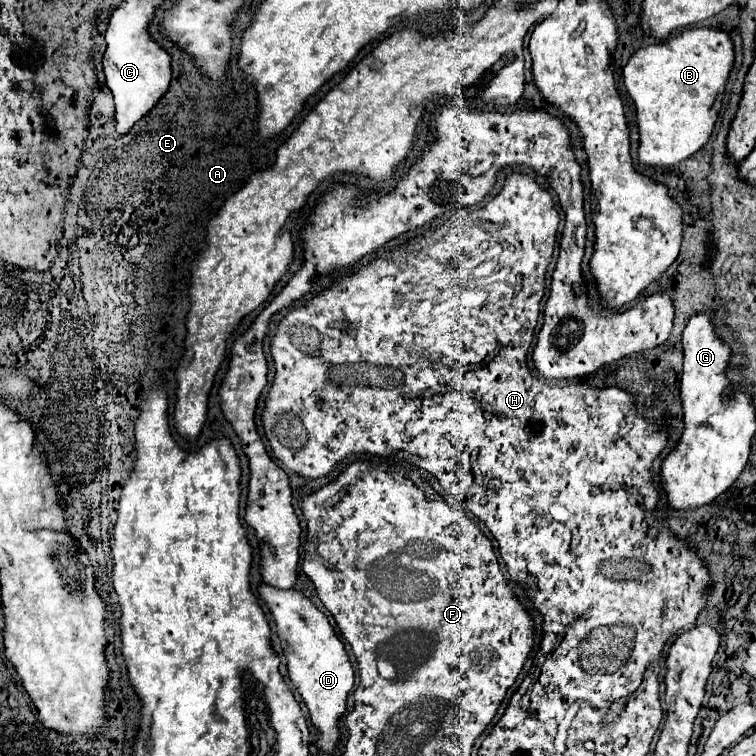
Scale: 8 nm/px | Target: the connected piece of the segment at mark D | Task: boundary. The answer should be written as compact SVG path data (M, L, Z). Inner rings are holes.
M269 584L259 586L259 596L265 600L267 608L273 614L277 624L277 636L283 644L283 652L287 658L287 670L293 686L301 694L303 702L309 708L311 722L319 728L319 750L333 752L339 728L337 722L347 706L347 694L353 688L353 668L349 656L345 652L343 642L337 638L335 630L331 628L327 616L319 612L309 598L305 598L299 590L279 590Z

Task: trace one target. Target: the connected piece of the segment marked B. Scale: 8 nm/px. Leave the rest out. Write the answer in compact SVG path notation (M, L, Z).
M689 28L675 38L641 48L631 56L623 68L623 82L637 108L641 164L677 164L707 144L721 110L733 62L733 40L715 28Z

